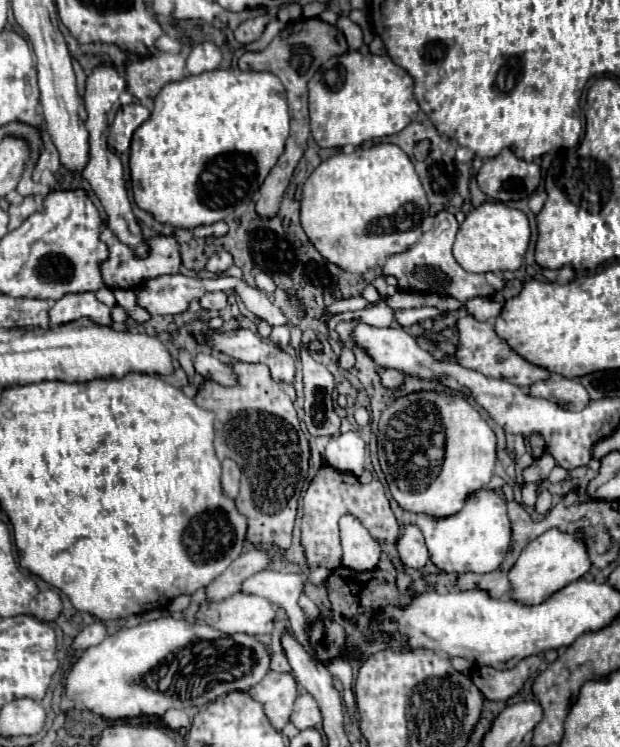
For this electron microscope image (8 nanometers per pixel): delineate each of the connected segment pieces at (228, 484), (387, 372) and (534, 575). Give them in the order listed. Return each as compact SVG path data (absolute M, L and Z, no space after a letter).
M226 459L222 461L222 491L226 497L236 499L238 495L238 485L240 485L240 469L234 461Z
M384 369L382 375L380 375L380 379L382 379L382 385L384 385L386 389L398 389L398 387L402 387L402 383L404 383L402 373L396 373L396 371L392 371L392 369Z
M550 529L544 535L530 541L522 549L514 567L510 569L512 597L518 599L518 603L538 605L538 603L546 601L550 595L554 595L554 591L560 591L568 583L584 577L590 571L592 563L588 557L588 549L580 537L584 537L584 535L582 533L570 535L570 533L562 533L558 529Z

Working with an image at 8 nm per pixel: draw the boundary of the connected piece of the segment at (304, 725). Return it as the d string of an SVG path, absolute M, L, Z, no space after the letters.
M302 693L298 695L296 703L294 703L294 711L290 721L302 731L302 729L310 729L310 727L318 727L322 723L322 713L320 707L316 703L316 699L310 693Z

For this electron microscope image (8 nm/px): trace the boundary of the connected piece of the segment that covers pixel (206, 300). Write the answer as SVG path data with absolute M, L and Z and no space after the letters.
M216 291L216 293L206 293L200 299L202 309L224 309L226 307L226 293L224 291Z

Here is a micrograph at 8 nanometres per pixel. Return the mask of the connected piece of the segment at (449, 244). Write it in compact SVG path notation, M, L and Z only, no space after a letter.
M442 211L436 215L436 225L432 231L424 233L414 247L410 247L404 253L392 255L382 265L382 275L396 277L400 289L404 291L416 291L416 293L434 293L434 295L448 295L458 299L460 303L470 301L474 297L492 297L504 287L504 281L496 273L468 273L464 271L452 252L454 237L458 233L458 221L452 213Z

